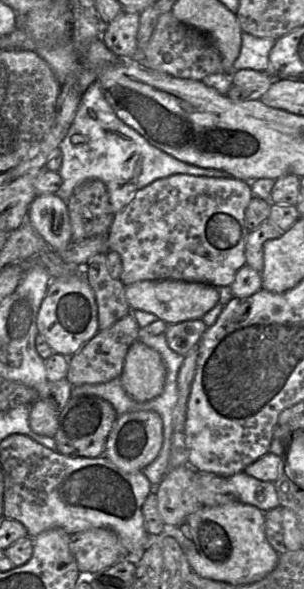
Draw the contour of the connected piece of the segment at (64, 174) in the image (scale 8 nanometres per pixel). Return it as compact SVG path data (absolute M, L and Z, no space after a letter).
M98 81L93 82L82 94L78 110L59 149L63 158L58 170L62 184L56 195L67 202L80 184L97 179L106 185L111 208L115 214L133 199L137 191L158 179L176 174L233 178L226 171L201 168L182 162L151 145L137 131L118 118L107 102Z

